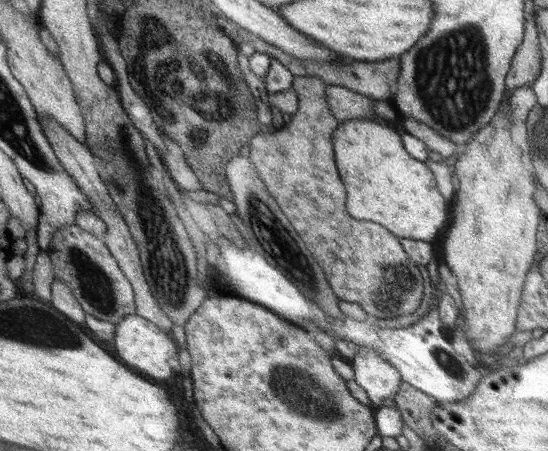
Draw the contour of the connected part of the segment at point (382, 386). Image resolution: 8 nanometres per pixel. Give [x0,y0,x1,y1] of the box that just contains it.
[351,348,402,409]

